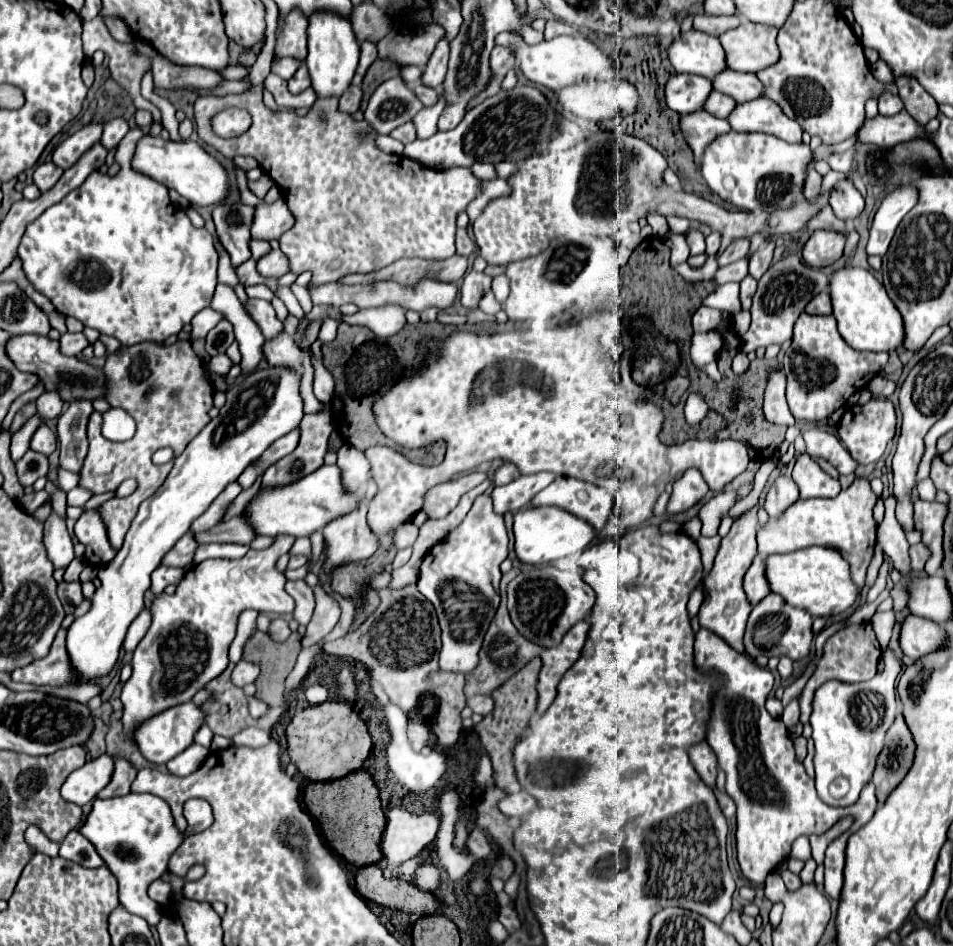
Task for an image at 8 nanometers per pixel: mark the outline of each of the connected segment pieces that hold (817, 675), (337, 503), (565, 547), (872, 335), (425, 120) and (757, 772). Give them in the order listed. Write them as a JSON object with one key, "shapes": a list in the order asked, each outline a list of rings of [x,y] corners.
{"shapes":[[[[869,622],[857,624],[857,626],[849,626],[849,628],[833,634],[825,642],[825,648],[823,648],[821,658],[817,660],[815,672],[807,680],[807,686],[803,688],[803,696],[799,698],[799,706],[801,708],[799,720],[803,724],[809,722],[811,716],[811,700],[813,700],[815,690],[821,686],[821,682],[825,682],[829,678],[837,678],[841,682],[865,682],[865,680],[871,680],[875,676],[875,672],[877,672],[877,665],[881,656],[881,646],[879,646],[879,642],[877,642],[876,635]]],[[[321,466],[313,476],[305,476],[297,484],[289,484],[289,488],[269,488],[259,490],[255,498],[245,508],[247,518],[255,524],[257,534],[267,536],[311,536],[317,530],[323,530],[335,518],[351,514],[359,508],[363,496],[355,492],[347,492],[343,486],[343,472],[339,466]]],[[[557,506],[521,508],[515,514],[513,534],[515,534],[517,558],[525,564],[545,564],[563,556],[583,552],[597,536],[595,528],[587,520],[581,520],[579,516],[573,516],[571,512],[565,512],[563,508]]],[[[841,268],[833,272],[829,294],[833,296],[833,316],[837,318],[843,340],[855,350],[891,352],[905,342],[905,324],[901,312],[891,302],[885,286],[865,268]]],[[[443,90],[439,92],[439,100],[437,104],[429,106],[429,108],[423,108],[415,118],[413,118],[413,124],[417,128],[417,138],[429,138],[437,132],[437,118],[441,116],[441,112],[445,110],[447,106],[447,98],[443,94]]],[[[705,628],[695,634],[695,660],[703,670],[719,670],[725,674],[725,686],[717,692],[713,704],[707,742],[715,750],[719,768],[727,776],[727,794],[737,804],[737,860],[749,882],[763,884],[789,858],[797,836],[825,834],[843,816],[853,816],[857,830],[873,818],[877,808],[873,782],[865,784],[853,806],[833,808],[817,796],[815,780],[795,760],[787,726],[765,708],[767,694],[773,688],[773,674],[767,668],[757,666],[749,656],[729,648],[725,640]]]]}

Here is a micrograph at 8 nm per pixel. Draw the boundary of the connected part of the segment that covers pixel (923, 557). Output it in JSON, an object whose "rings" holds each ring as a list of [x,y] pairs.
{"rings":[[[919,542],[919,544],[913,544],[913,546],[911,546],[909,554],[911,554],[911,568],[913,568],[915,572],[923,572],[925,562],[927,562],[929,556],[931,556],[931,550],[929,550],[923,542]]]}

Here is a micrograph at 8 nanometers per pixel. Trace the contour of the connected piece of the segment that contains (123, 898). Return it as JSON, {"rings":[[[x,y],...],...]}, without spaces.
{"rings":[[[127,794],[109,800],[95,800],[93,810],[87,816],[79,832],[95,846],[99,856],[105,860],[105,866],[113,872],[119,882],[119,902],[121,906],[147,920],[149,926],[159,924],[161,908],[149,900],[147,888],[157,880],[165,870],[169,856],[179,848],[185,832],[181,834],[173,822],[171,808],[165,800],[153,794]]]}

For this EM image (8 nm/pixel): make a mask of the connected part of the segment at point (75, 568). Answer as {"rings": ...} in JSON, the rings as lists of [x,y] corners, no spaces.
{"rings":[[[74,558],[69,566],[65,569],[63,579],[65,582],[72,582],[79,577],[80,573],[82,572],[83,568],[85,567],[85,563],[83,560],[79,558]]]}

